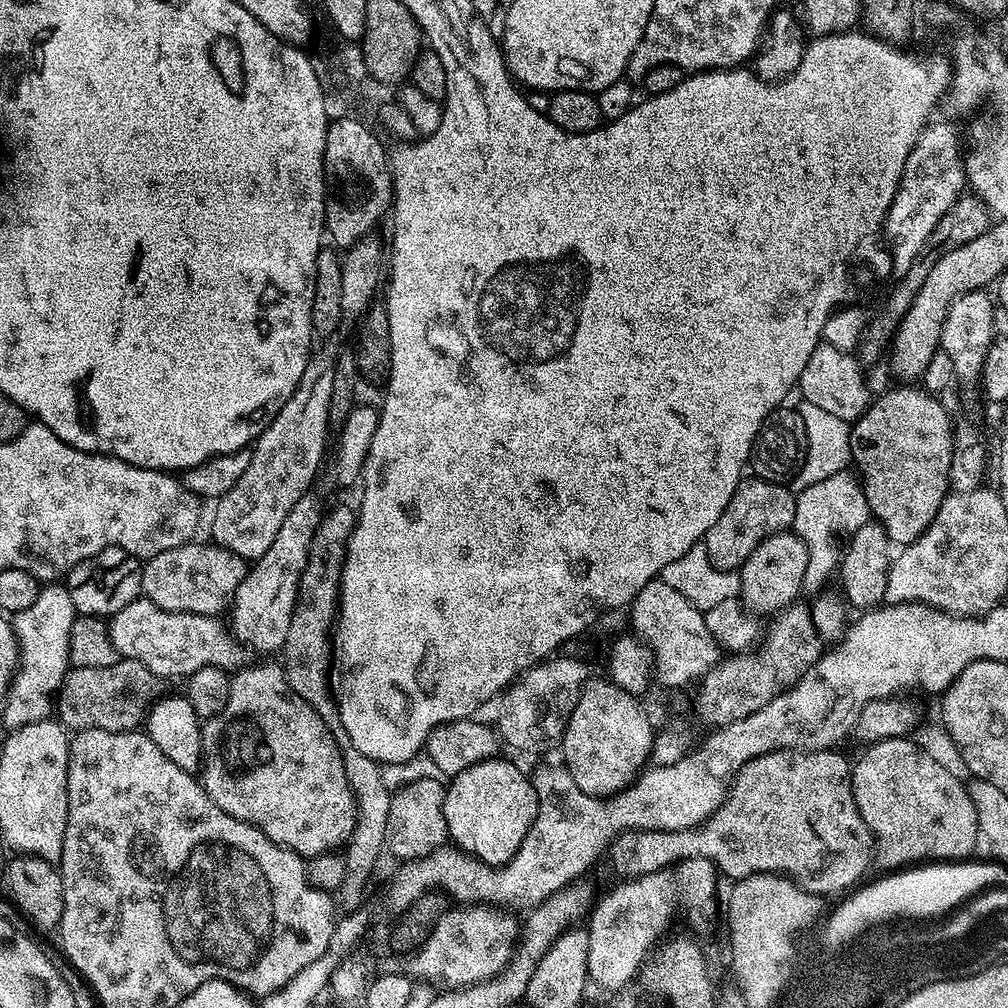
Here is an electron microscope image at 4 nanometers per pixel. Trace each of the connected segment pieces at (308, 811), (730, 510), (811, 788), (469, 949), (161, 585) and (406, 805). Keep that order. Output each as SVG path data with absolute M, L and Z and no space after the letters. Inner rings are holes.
M256 664L245 666L232 676L232 685L230 686L230 698L226 702L224 712L220 716L215 716L209 720L203 721L200 729L200 754L202 757L202 783L206 794L226 814L238 818L242 822L252 824L266 838L270 838L275 844L282 848L288 848L305 858L321 856L324 852L334 852L343 849L352 838L352 833L356 831L356 798L352 793L350 782L347 781L346 771L343 765L343 754L341 752L342 744L332 737L332 732L328 729L326 721L320 717L321 713L313 708L311 704L305 702L299 694L290 686L286 678L283 667L276 664Z
M744 478L734 490L734 498L722 510L722 518L710 526L704 536L702 547L708 551L710 562L724 572L739 569L741 564L754 554L754 550L766 538L792 528L795 516L796 497L791 487L775 484L759 478Z
M789 750L771 752L751 760L732 781L732 787L729 788L728 795L721 802L720 809L713 816L709 816L699 830L692 830L684 835L679 832L664 832L664 844L660 844L660 860L664 860L664 856L675 856L678 862L685 857L704 856L711 860L723 875L725 872L726 875L732 876L733 881L745 880L748 876L767 876L769 874L787 876L789 880L796 881L800 887L808 892L815 892L821 898L828 898L831 892L841 891L840 893L843 893L845 890L855 889L865 879L863 876L867 874L868 867L871 869L874 864L874 837L856 805L854 790L852 789L850 760L848 764L847 758L840 753L840 750L821 750L819 752Z
M465 905L458 906L445 911L435 924L430 938L409 957L407 971L409 975L416 980L435 984L442 984L441 987L455 990L462 987L468 987L471 984L479 984L484 980L491 980L502 969L508 966L512 960L516 945L519 941L520 922L516 920L511 913L493 905Z
M189 542L177 548L166 550L157 556L151 556L140 570L142 574L140 591L143 599L150 601L151 604L166 612L185 612L195 616L216 618L221 615L219 612L223 608L225 611L231 605L238 586L244 580L246 564L240 557L232 552L227 552L224 548L213 546L211 543L208 543L209 545L196 543Z
M439 779L436 780L412 780L405 788L395 789L384 838L387 851L392 851L397 861L422 860L436 849L445 847L449 839L444 813L445 785Z

